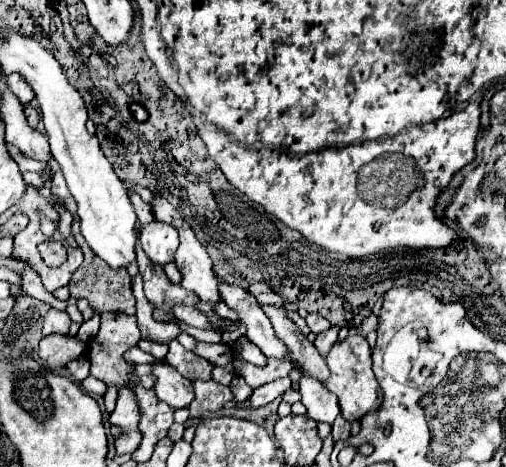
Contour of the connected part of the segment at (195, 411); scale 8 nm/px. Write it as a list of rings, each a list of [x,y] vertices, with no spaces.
[[[193,381],[193,387],[195,387],[195,399],[189,405],[189,418],[213,415],[225,403],[235,401],[231,389],[215,383],[215,381]]]

